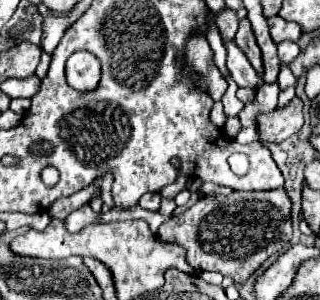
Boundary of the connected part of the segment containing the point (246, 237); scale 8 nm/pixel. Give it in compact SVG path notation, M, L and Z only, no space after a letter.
M232 191L228 197L212 195L200 197L196 205L186 209L180 215L172 215L162 223L158 231L160 239L174 241L186 249L186 261L196 271L218 271L226 277L232 277L236 283L244 283L270 255L278 253L292 239L292 201L286 191Z

